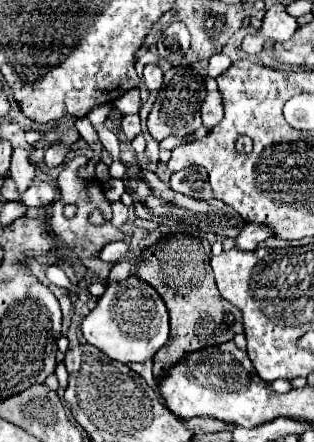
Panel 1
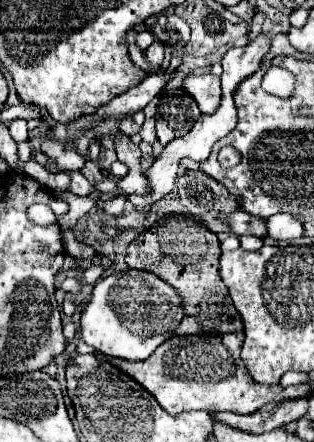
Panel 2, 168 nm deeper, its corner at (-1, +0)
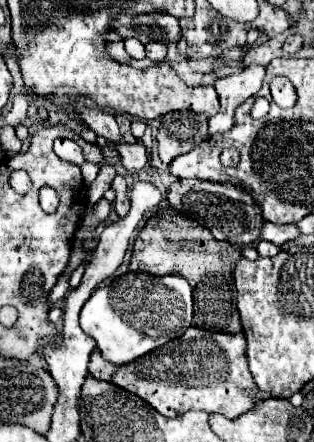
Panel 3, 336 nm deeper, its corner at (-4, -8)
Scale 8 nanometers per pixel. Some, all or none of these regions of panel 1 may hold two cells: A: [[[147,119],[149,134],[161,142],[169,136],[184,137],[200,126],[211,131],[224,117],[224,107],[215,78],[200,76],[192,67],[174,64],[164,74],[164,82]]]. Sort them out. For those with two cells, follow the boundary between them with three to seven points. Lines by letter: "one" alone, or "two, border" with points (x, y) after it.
A: two, border (205, 79), (205, 94), (200, 105), (202, 124)

